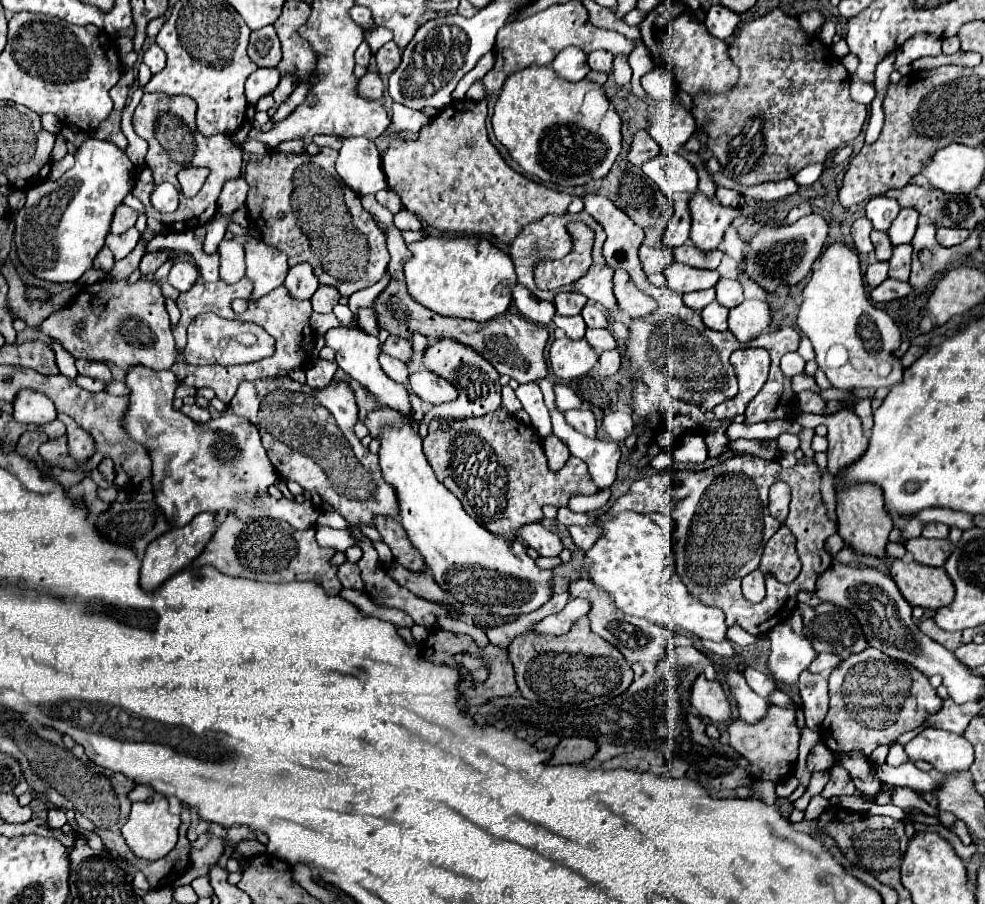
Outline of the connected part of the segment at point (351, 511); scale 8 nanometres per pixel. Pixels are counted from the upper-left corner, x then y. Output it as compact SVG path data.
M289 376L253 382L243 380L229 408L233 414L251 420L251 424L259 428L277 474L287 482L301 484L311 494L319 512L329 508L341 514L351 526L367 524L371 528L375 528L377 516L399 516L395 488L383 480L379 456L363 448L353 434L357 404L347 384L329 384L321 392L313 392L307 384L301 386Z

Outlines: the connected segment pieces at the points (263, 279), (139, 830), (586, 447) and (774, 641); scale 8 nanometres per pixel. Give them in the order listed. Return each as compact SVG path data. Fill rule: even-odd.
M249 240L245 248L245 276L253 282L251 300L259 300L267 292L275 290L285 282L287 276L287 256L261 240Z
M167 798L151 802L135 802L131 816L123 826L123 836L135 856L159 860L177 844L179 816L169 812Z
M543 378L539 382L539 386L545 396L545 404L549 408L549 414L551 414L553 434L559 436L567 444L567 448L573 456L581 458L587 464L591 478L595 480L599 490L609 488L617 478L617 464L619 464L619 456L621 456L619 444L617 442L603 442L597 438L587 438L587 436L583 438L575 430L567 428L563 414L557 412L555 404L553 404L553 384L547 378Z
M785 622L769 630L771 652L767 658L767 668L775 682L793 686L799 680L799 674L807 670L811 660L817 656L807 638L797 636Z

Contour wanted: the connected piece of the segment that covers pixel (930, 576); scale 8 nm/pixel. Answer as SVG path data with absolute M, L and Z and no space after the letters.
M893 560L891 576L911 606L939 610L955 598L955 586L945 568Z

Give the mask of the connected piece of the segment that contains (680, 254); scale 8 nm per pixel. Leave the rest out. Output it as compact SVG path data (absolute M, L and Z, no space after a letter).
M693 244L677 246L671 252L673 252L673 258L677 262L681 262L681 264L687 264L687 266L693 266L693 268L709 268L709 270L715 270L719 266L719 262L721 262L721 256L723 256L721 250L703 252Z

